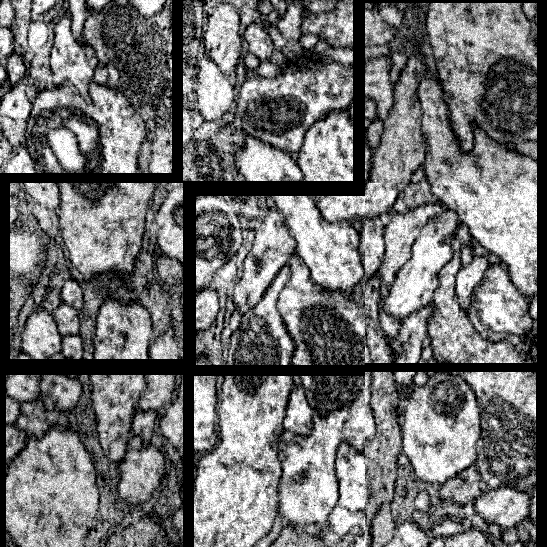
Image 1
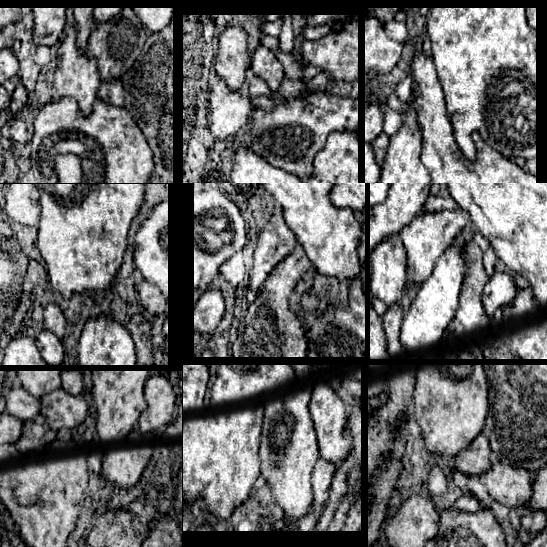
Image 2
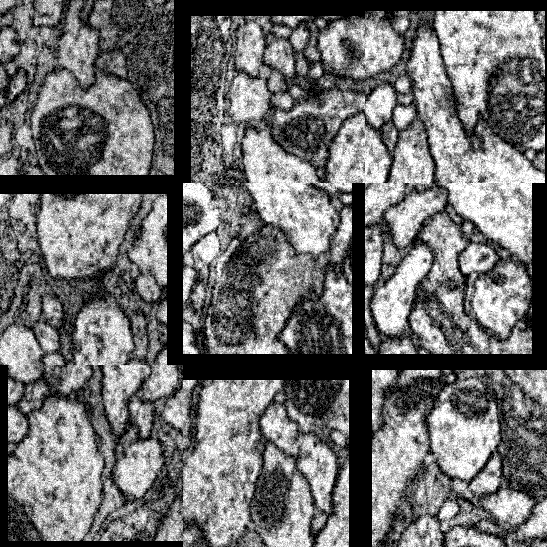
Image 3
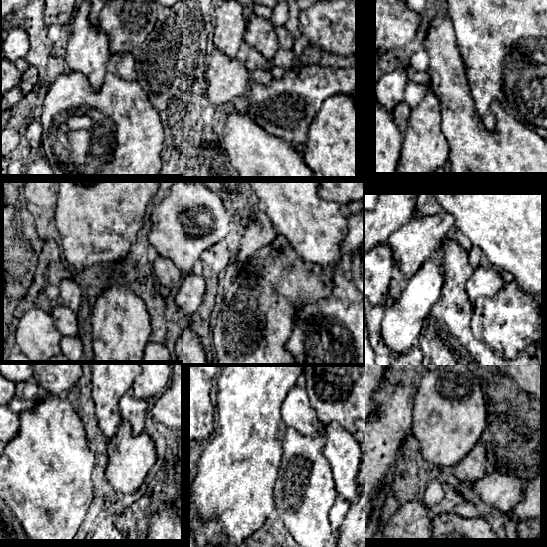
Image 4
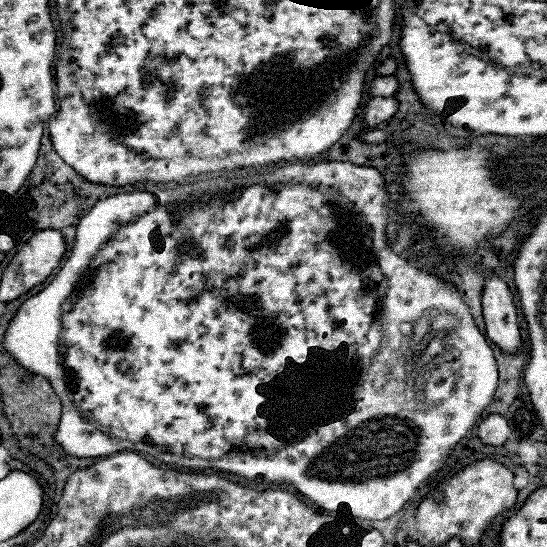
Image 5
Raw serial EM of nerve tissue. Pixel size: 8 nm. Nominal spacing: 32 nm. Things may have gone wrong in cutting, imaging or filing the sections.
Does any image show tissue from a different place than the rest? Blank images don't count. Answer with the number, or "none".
5

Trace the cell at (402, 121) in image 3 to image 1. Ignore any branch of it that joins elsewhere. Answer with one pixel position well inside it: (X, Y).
(279, 110)

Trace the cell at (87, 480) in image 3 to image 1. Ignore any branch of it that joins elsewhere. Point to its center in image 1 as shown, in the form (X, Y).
(47, 502)

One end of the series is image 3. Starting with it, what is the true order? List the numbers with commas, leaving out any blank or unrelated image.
3, 4, 2, 1

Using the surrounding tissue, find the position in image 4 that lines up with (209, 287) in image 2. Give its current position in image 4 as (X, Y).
(191, 272)

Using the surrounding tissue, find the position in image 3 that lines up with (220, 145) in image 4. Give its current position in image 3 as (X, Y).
(238, 166)

